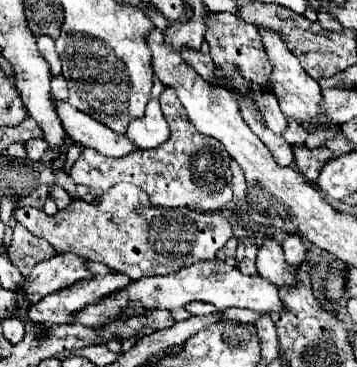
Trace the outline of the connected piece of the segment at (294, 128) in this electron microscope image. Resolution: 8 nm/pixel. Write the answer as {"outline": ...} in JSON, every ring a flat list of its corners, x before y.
{"outline":[[289,119,289,125,287,125,285,133,283,133,283,139,285,139,287,143,291,143,291,145,299,145,299,143,305,143,307,135,309,135,309,133,303,131,303,125,295,123,295,119]]}

